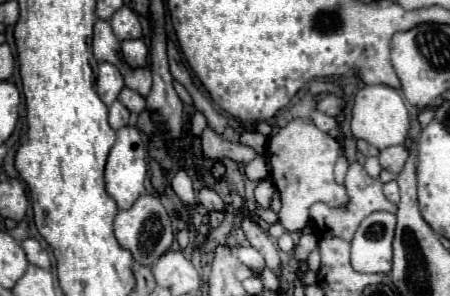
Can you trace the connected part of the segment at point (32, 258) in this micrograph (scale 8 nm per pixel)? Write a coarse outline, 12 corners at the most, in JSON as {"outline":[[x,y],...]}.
{"outline":[[25,239],[25,249],[31,265],[51,269],[49,253],[37,239]]}

